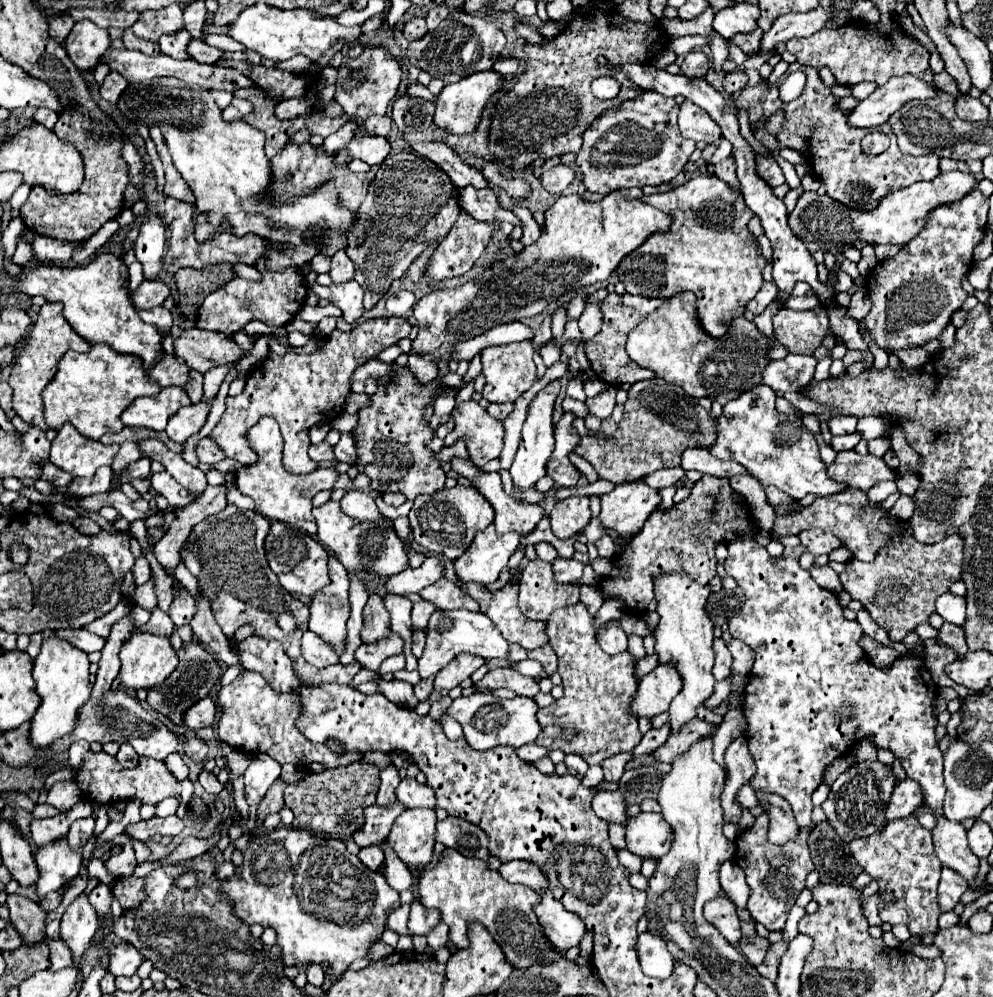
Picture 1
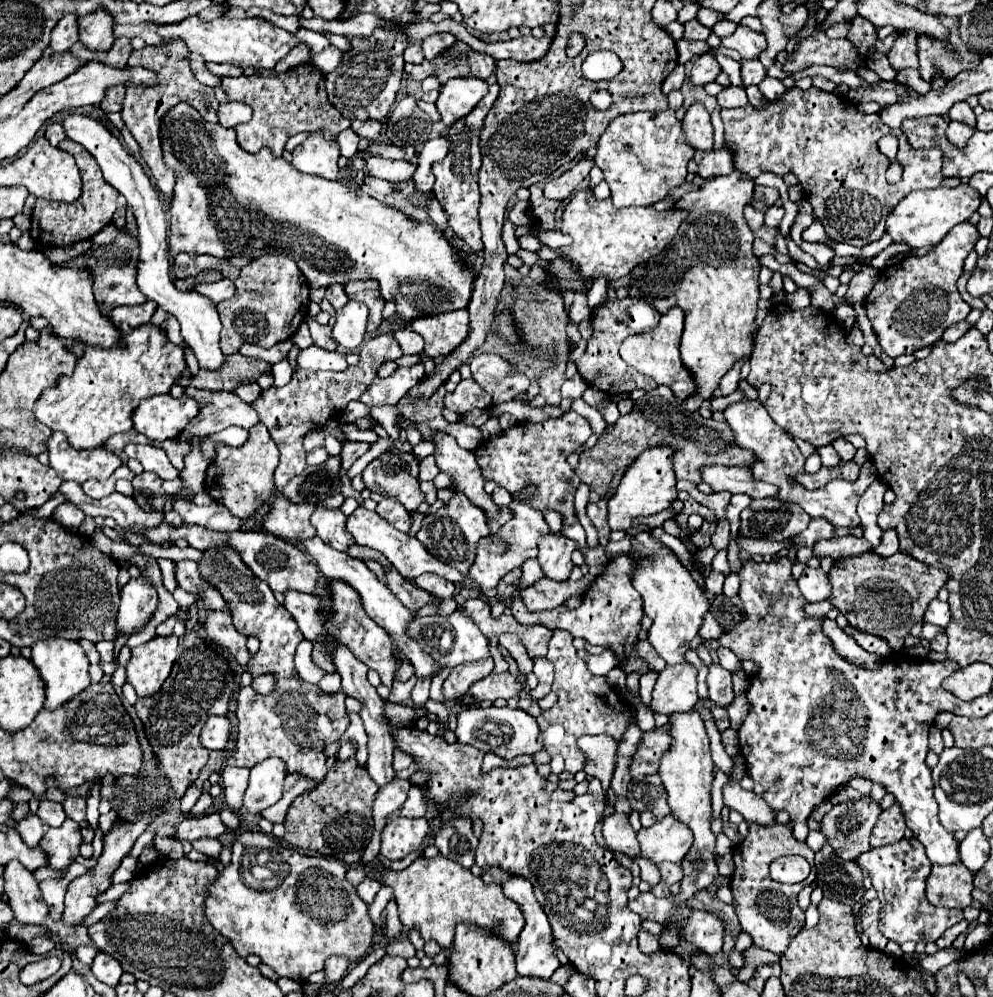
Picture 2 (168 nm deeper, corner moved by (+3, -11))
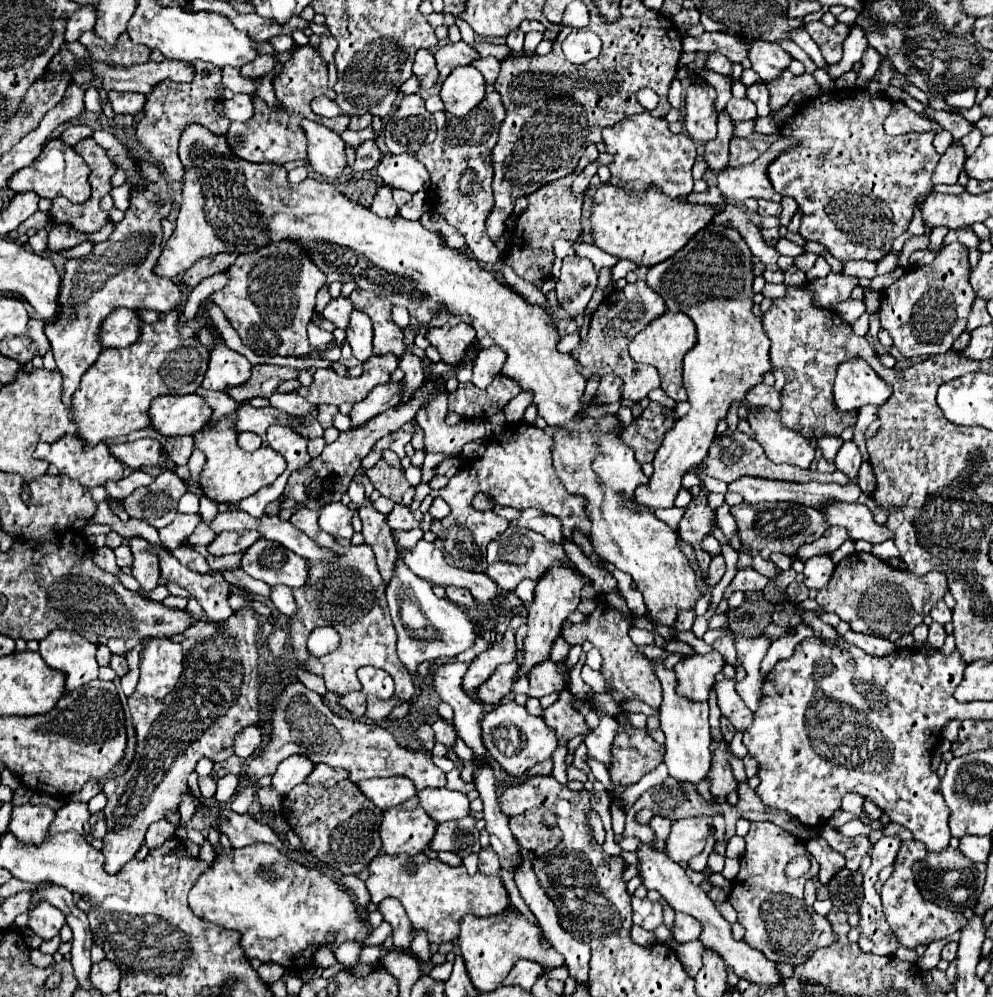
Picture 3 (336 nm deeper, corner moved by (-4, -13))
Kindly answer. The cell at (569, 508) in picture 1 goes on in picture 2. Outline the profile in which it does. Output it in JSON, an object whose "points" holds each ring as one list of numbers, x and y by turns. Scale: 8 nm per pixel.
{"points":[[549,533,539,539,539,563,545,571,545,577,555,581,565,581,571,573,573,561,571,553,577,549,577,543,565,535]]}

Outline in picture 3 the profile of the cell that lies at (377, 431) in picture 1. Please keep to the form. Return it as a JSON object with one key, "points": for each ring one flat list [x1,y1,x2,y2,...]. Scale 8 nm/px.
{"points":[[374,465,368,471,368,479,380,491,382,497,392,499,394,503,408,507,414,499,414,487,406,481,406,477,398,469,390,465]]}

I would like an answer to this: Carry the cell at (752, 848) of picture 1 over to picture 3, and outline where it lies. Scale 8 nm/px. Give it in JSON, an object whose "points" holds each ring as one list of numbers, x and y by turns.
{"points":[[760,821,752,823,746,835,746,851,740,859,740,873,734,881,728,901,738,913,738,923,744,927,744,943,762,951,774,963,788,963,792,967,804,963,816,949,832,945,836,935,826,917,818,915,802,899,802,889,808,877,818,873,818,867,812,865,804,877,788,879,784,869,796,855,810,855,804,841,790,835,788,831,776,827,774,823]]}

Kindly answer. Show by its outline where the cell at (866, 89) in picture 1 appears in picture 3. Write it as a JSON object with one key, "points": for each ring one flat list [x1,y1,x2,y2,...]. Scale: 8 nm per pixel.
{"points":[[927,107,925,109,925,115,948,130,953,139,957,141,966,136,973,128,973,125,958,113,935,110]]}

